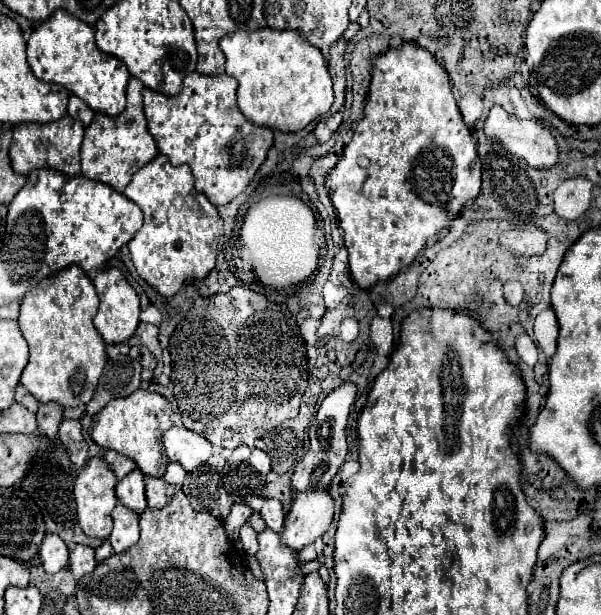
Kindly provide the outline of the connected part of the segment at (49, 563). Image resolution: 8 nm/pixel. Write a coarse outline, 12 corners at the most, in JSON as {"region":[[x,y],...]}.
{"region":[[54,533],[40,545],[40,561],[48,573],[68,565],[68,547]]}

